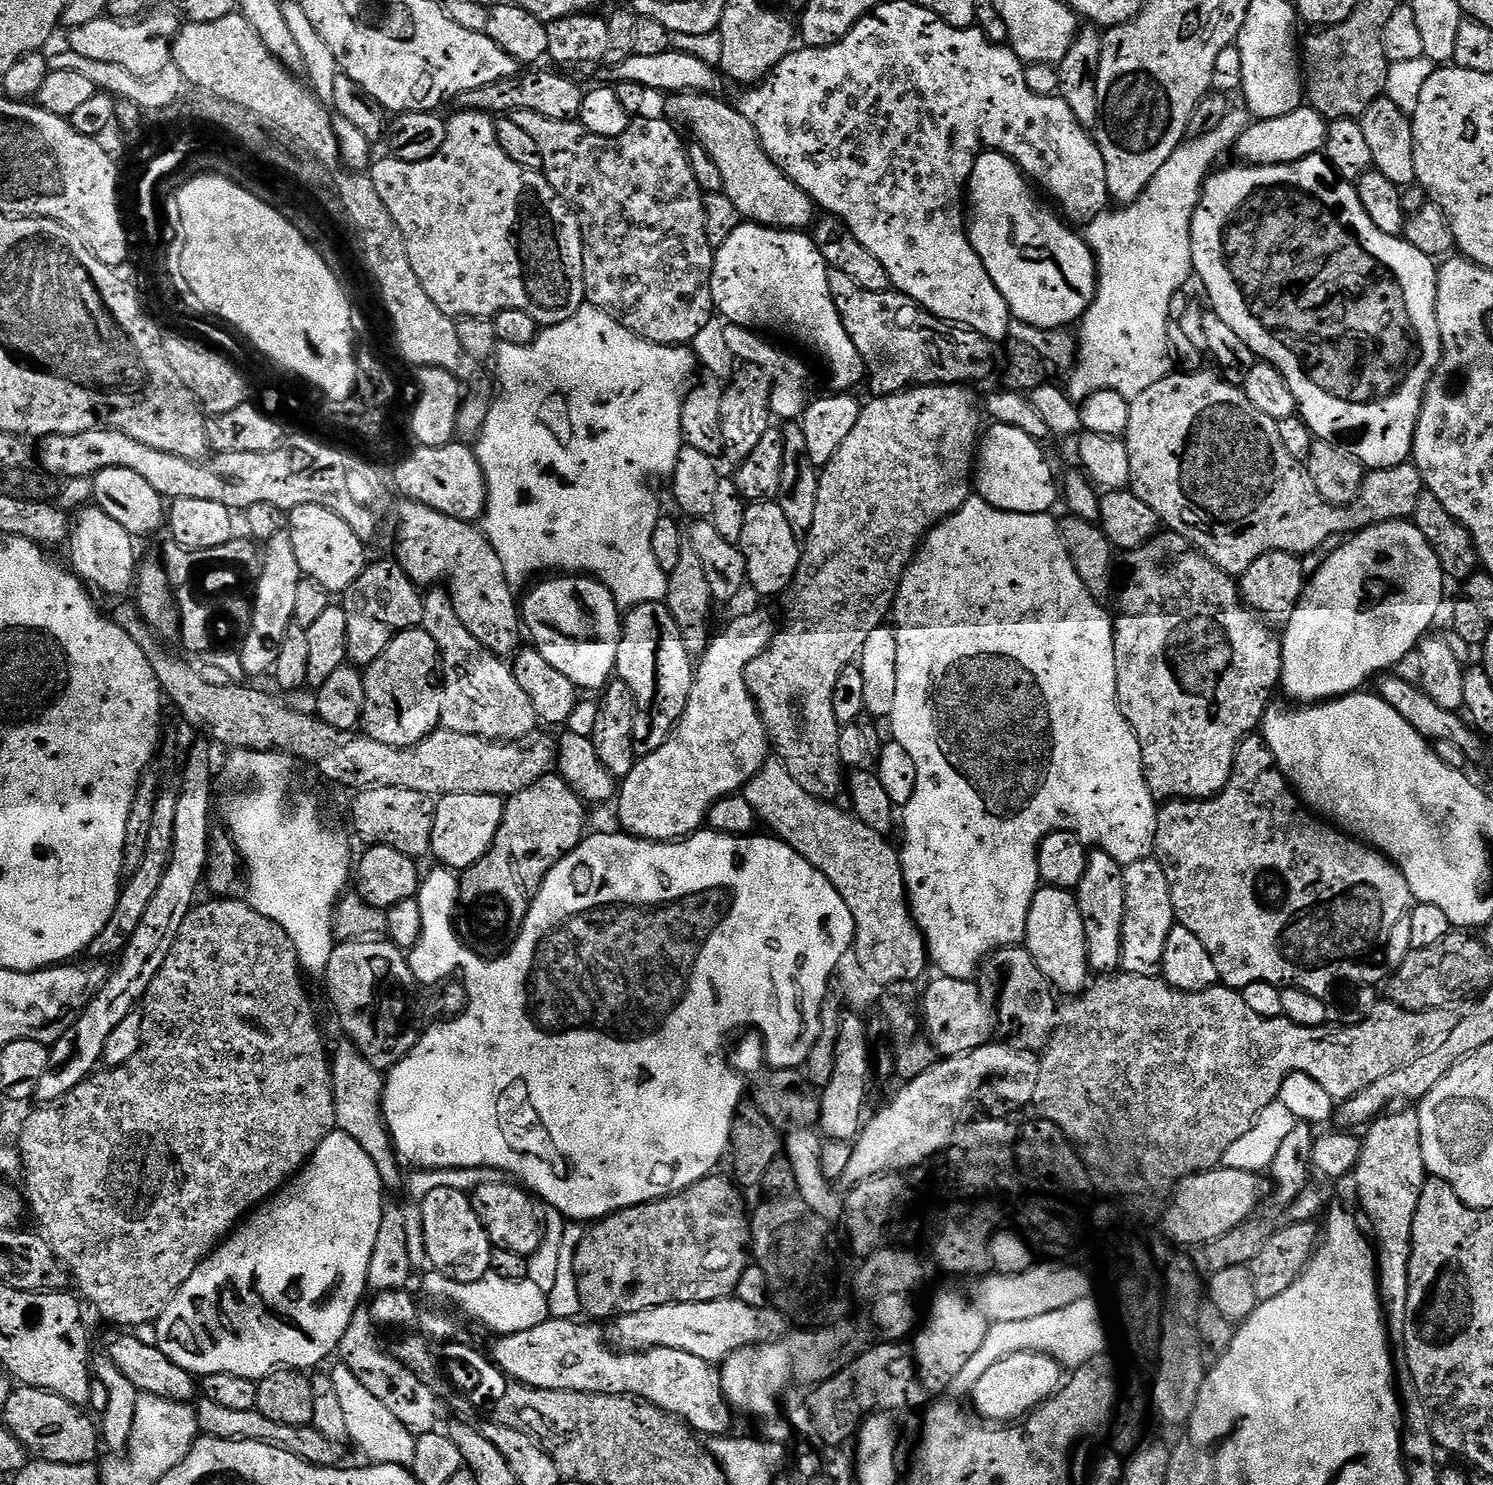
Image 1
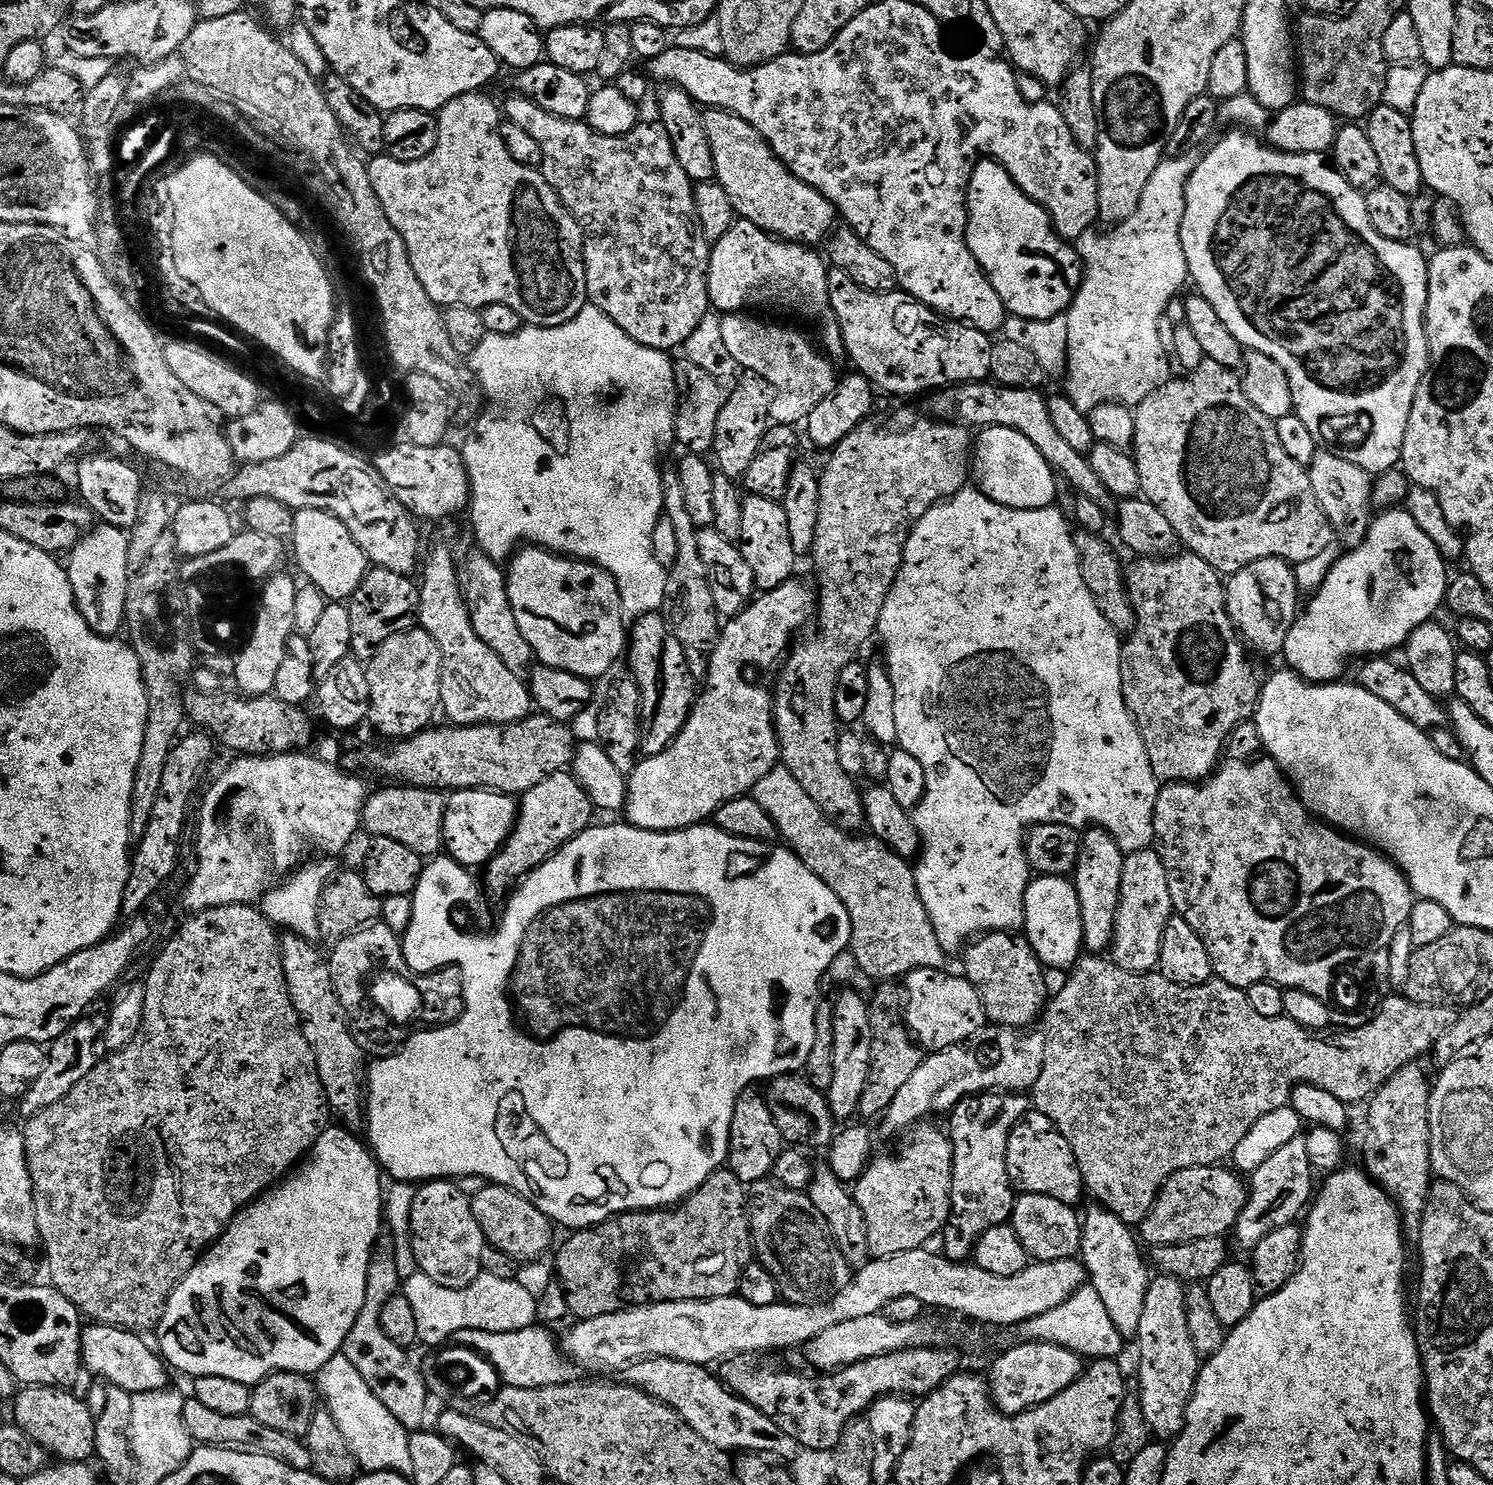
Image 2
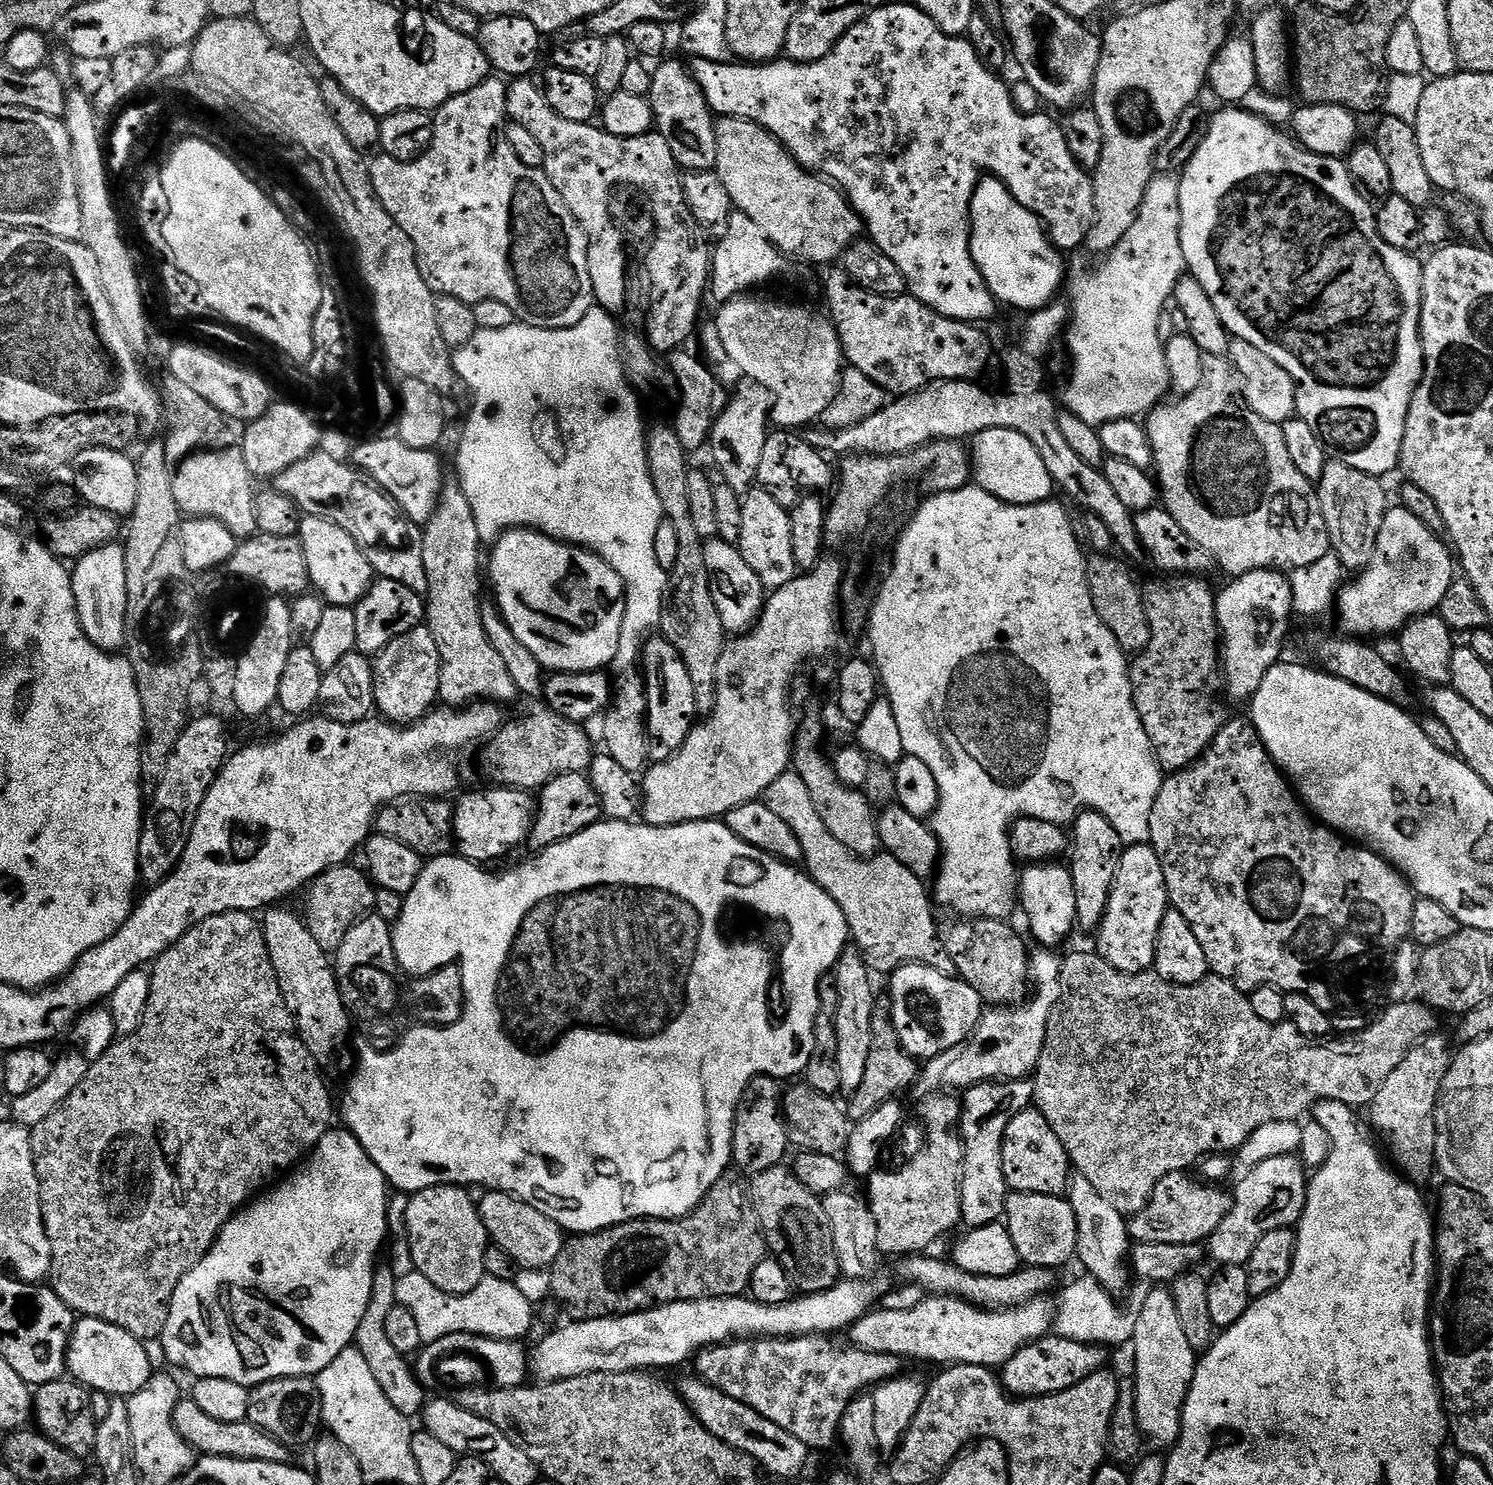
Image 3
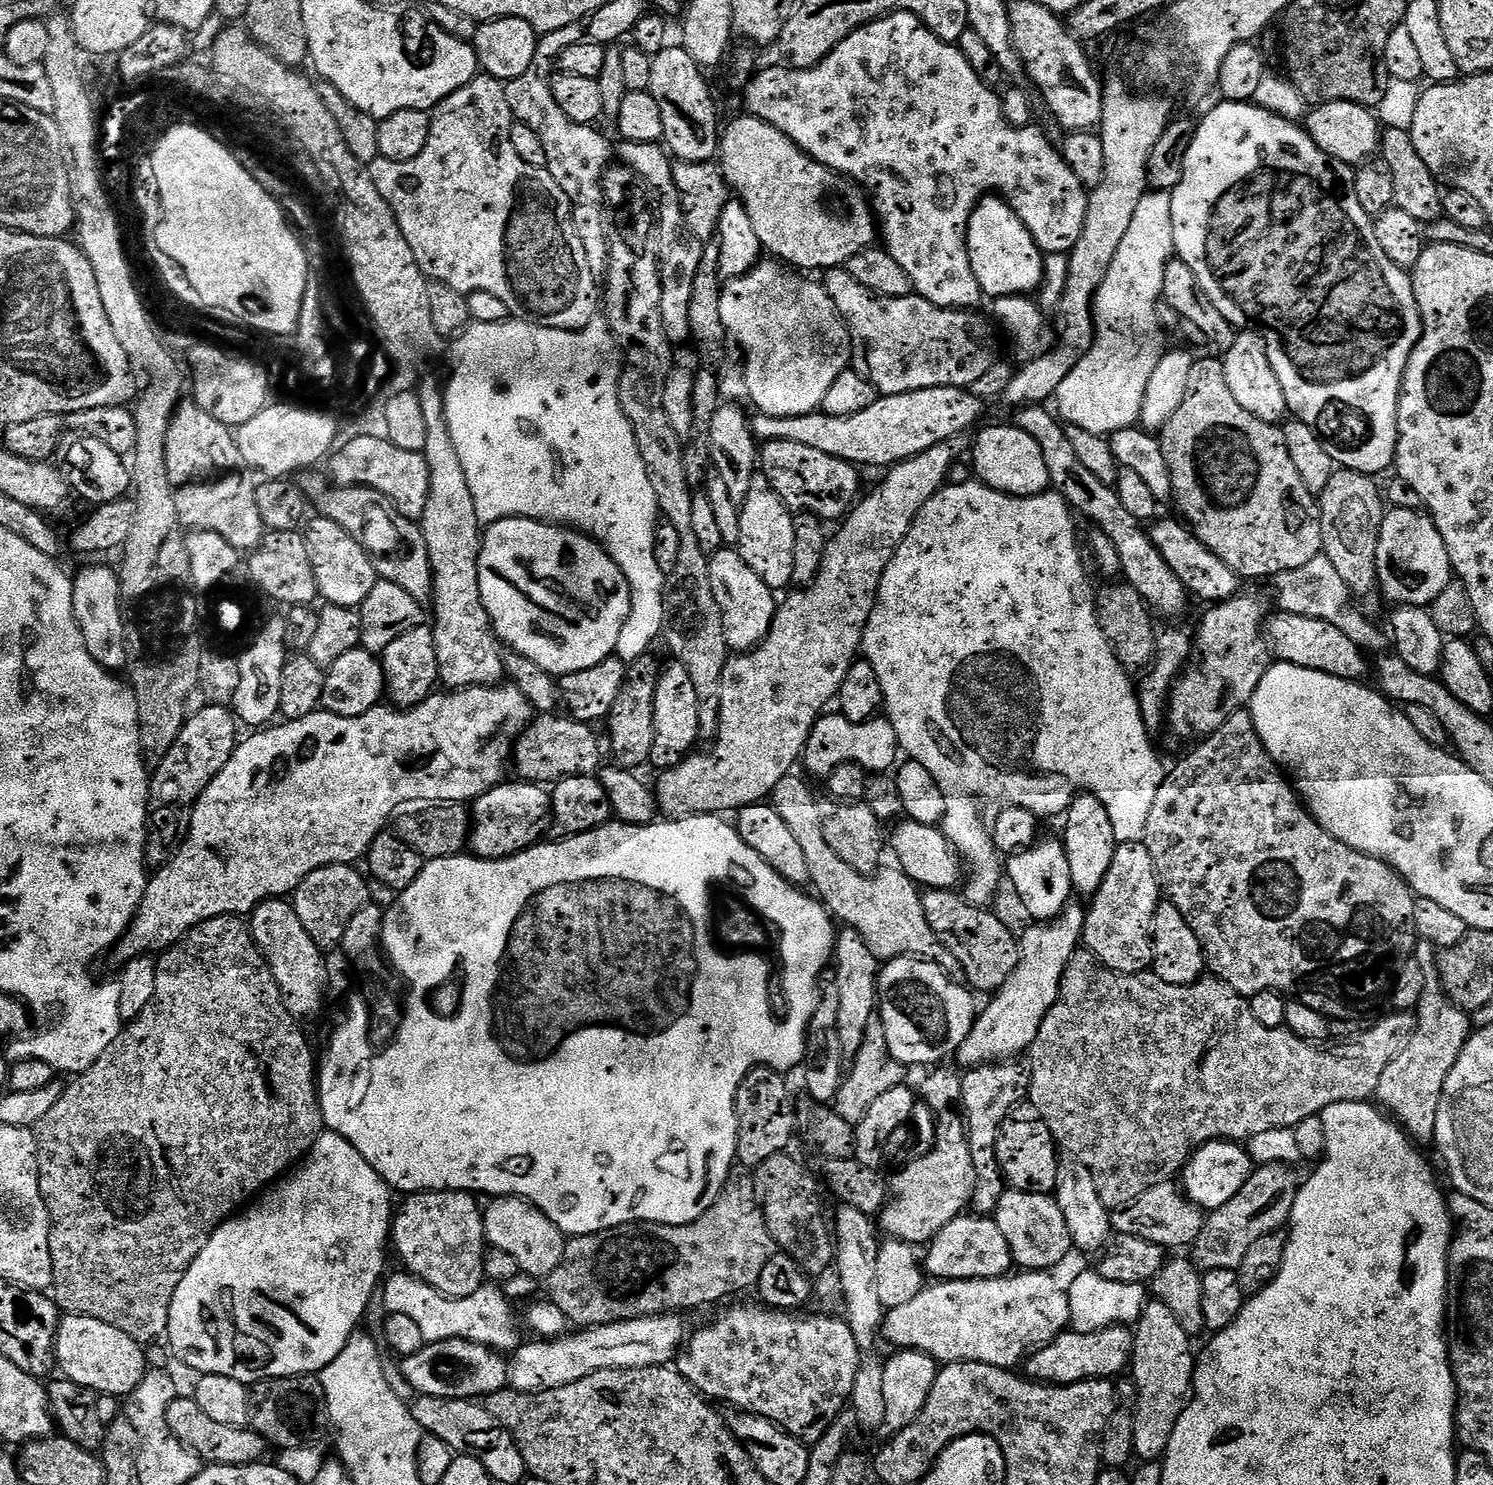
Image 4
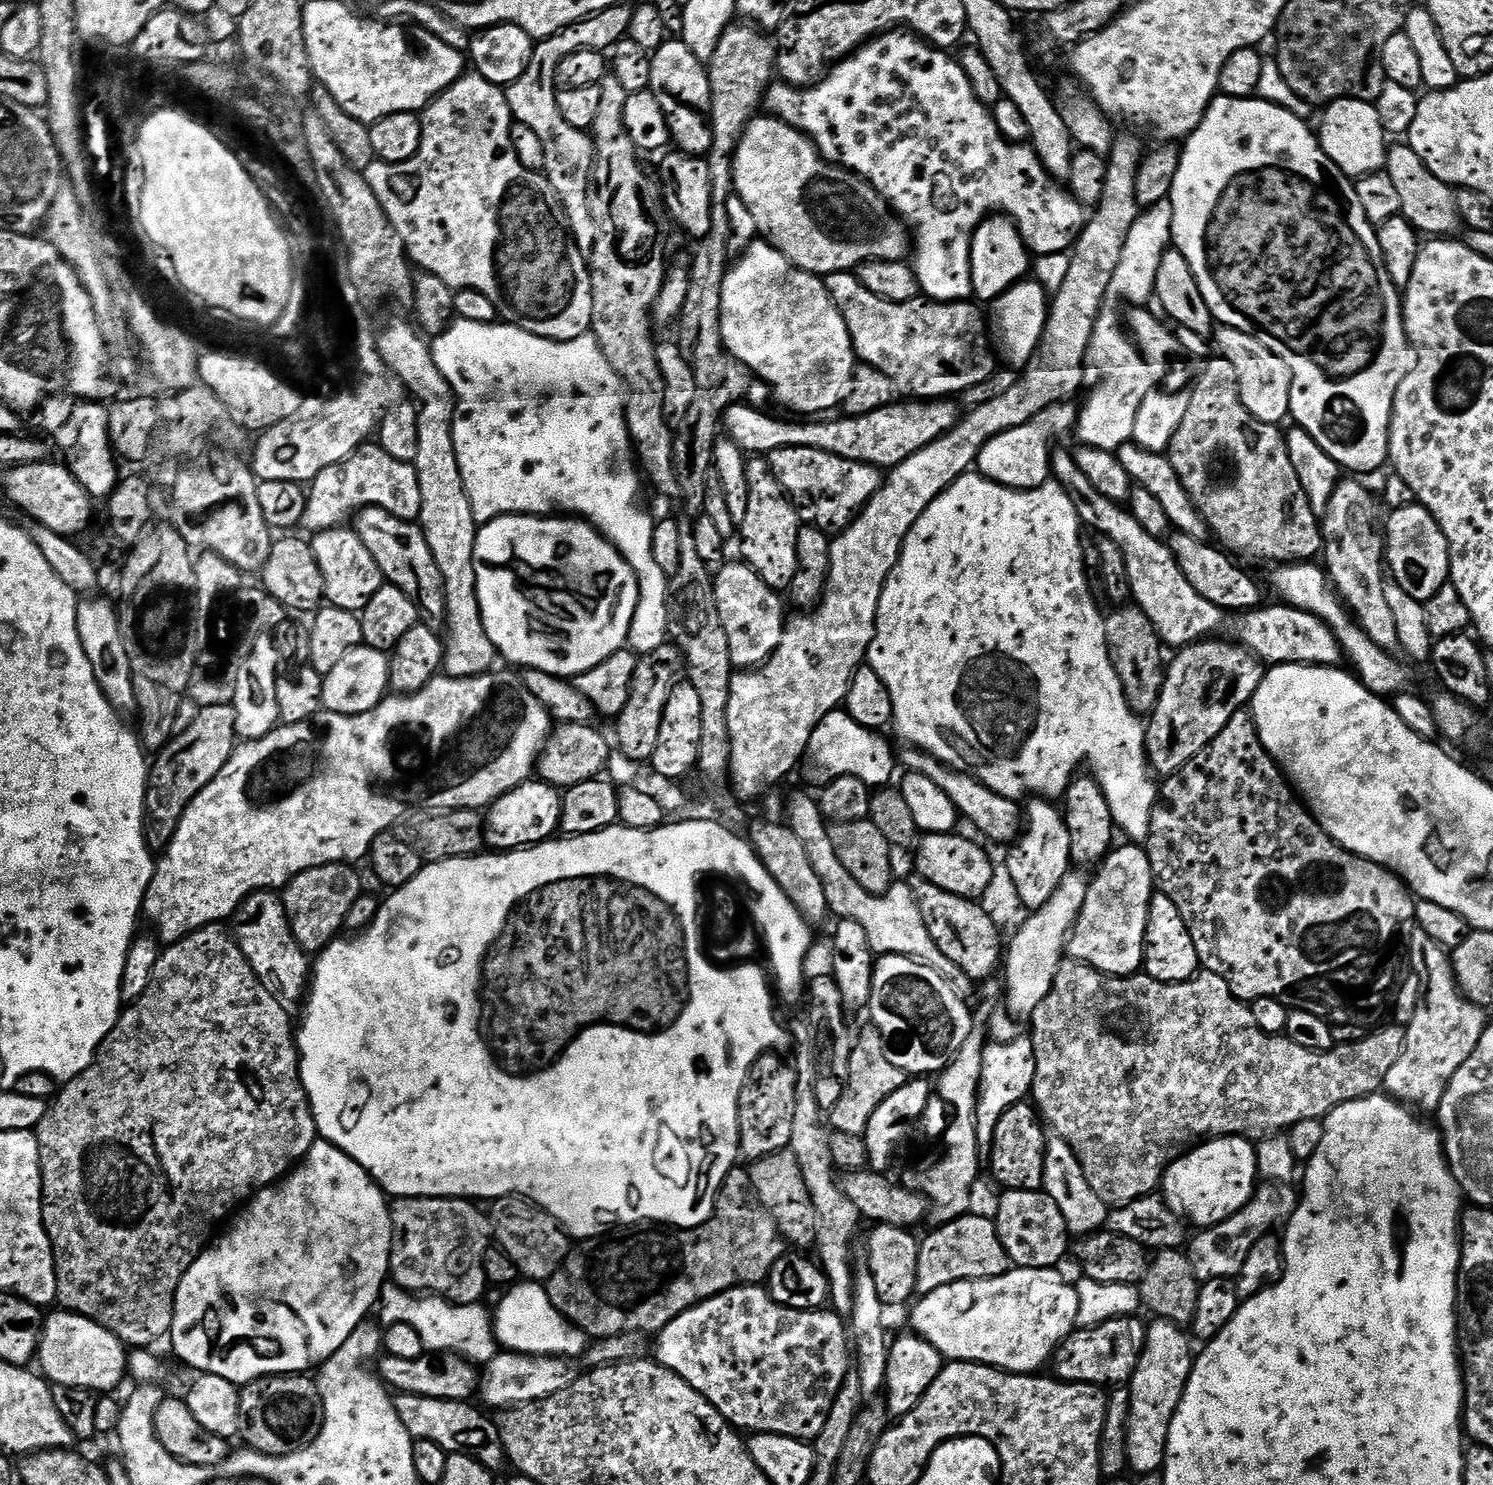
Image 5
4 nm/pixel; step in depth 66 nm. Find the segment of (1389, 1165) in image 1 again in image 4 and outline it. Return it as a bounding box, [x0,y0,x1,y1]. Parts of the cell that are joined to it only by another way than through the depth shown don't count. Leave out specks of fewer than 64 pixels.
[1374,942,1474,1142]

